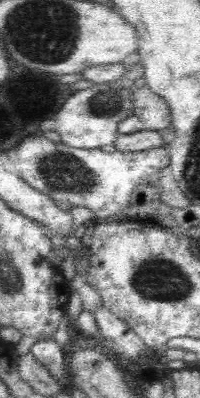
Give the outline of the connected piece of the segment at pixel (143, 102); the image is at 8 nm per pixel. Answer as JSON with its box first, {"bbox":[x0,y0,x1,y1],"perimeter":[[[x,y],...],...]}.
{"bbox":[133,86,171,131],"perimeter":[[[148,86],[133,93],[134,114],[140,118],[144,130],[157,131],[171,125],[170,110],[164,99],[150,91]]]}

